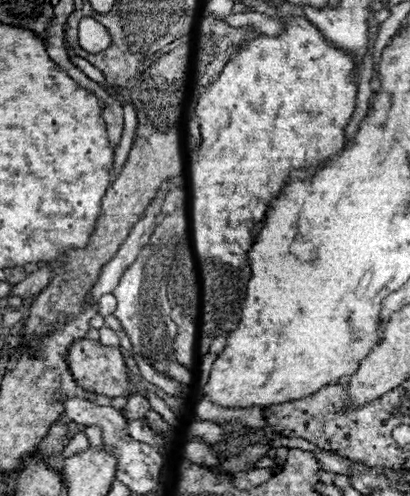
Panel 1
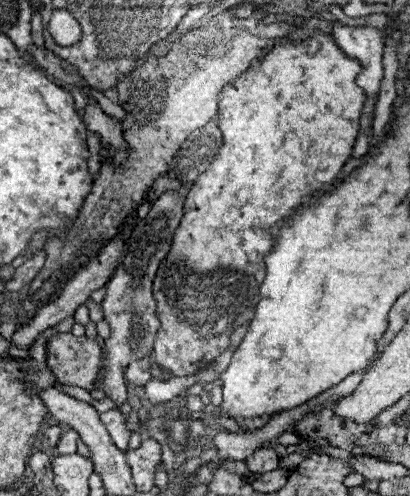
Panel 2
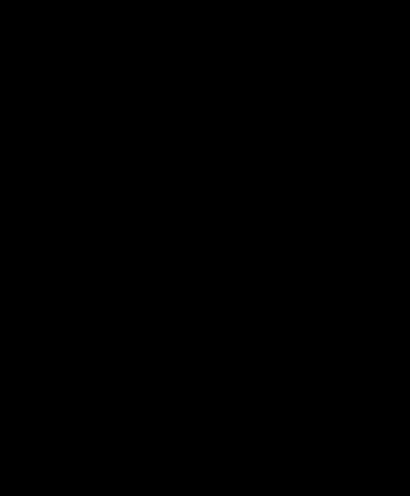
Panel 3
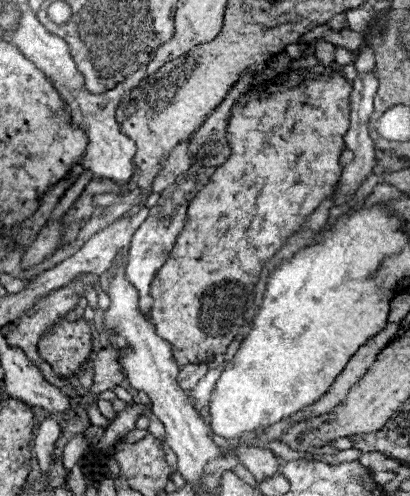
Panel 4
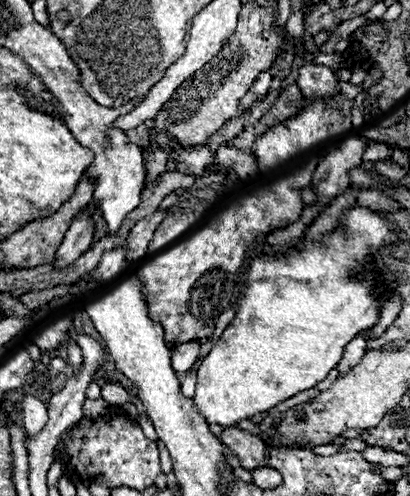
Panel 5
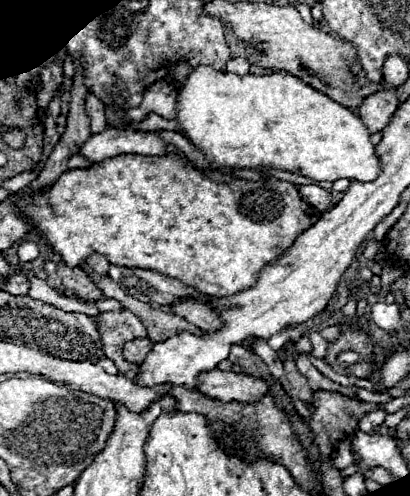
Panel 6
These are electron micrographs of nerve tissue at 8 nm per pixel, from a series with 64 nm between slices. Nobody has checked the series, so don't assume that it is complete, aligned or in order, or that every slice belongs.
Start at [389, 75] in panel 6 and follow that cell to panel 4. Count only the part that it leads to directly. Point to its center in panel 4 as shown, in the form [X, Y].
[277, 485]

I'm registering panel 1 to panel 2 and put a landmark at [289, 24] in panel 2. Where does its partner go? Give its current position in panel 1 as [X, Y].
[267, 22]

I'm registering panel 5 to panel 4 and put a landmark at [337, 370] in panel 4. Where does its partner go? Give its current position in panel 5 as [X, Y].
[331, 362]

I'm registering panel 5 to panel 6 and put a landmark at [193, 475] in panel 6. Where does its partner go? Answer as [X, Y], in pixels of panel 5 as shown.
[18, 155]

